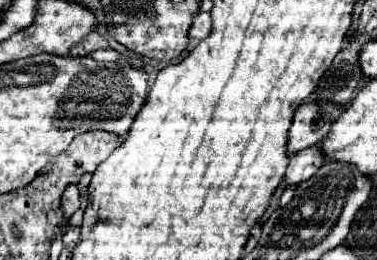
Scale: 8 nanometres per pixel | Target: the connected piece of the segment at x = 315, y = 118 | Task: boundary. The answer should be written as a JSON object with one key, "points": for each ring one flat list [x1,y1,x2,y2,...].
{"points":[[302,103,292,119,292,127,288,133,288,157,294,153,320,143,330,131,330,117,320,113,316,103]]}

